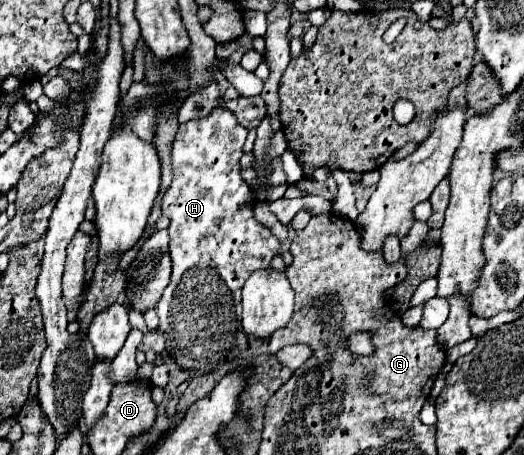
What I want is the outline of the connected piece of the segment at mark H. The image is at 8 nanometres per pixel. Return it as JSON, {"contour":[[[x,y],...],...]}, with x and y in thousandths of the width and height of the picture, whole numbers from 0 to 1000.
{"contour":[[[406,237],[399,255],[372,259],[342,273],[330,330],[330,400],[311,426],[307,466],[326,484],[323,492],[323,554],[330,576],[326,620],[300,668],[303,730],[315,738],[315,769],[345,813],[403,818],[441,787],[471,774],[471,738],[460,730],[460,633],[475,602],[498,589],[513,589],[532,558],[532,527],[487,484],[483,448],[487,422],[464,396],[456,347],[464,343],[464,316],[471,281],[464,281],[448,251],[429,237]]]}

